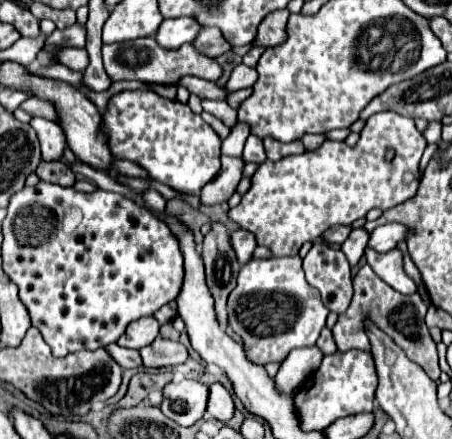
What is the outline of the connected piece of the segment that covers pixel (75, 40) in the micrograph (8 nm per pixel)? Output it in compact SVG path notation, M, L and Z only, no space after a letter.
M75 23L73 27L67 27L63 31L55 29L45 45L69 45L69 47L85 47L85 39L87 39L87 31L85 31L85 25L79 25Z

